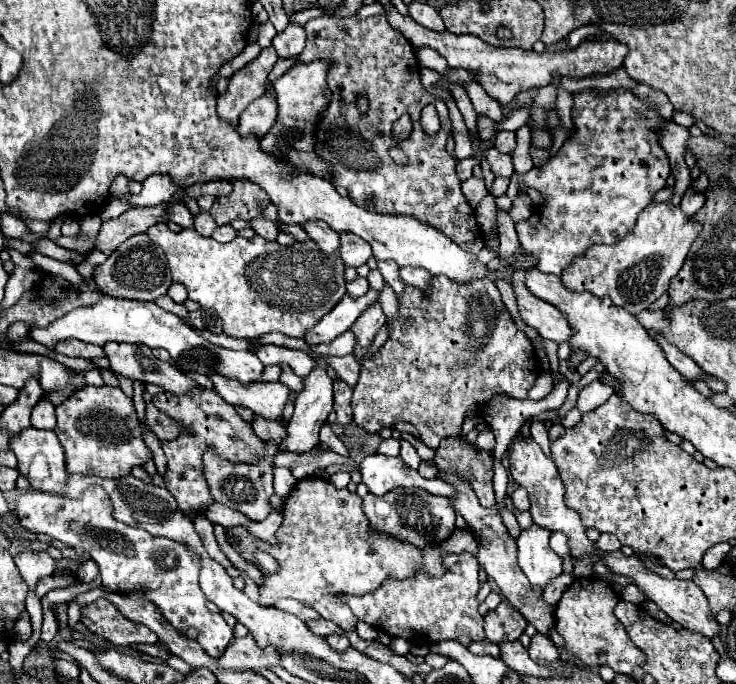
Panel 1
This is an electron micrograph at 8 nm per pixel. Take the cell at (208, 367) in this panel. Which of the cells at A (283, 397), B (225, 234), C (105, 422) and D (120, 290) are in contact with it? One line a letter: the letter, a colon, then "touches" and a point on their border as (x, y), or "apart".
A: touches (234, 379)
B: apart
C: apart
D: touches (128, 298)

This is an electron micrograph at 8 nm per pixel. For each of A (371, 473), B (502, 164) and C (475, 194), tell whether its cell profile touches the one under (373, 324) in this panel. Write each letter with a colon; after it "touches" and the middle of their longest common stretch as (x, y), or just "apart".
A: apart
B: apart
C: apart

